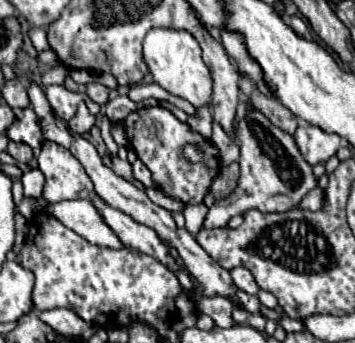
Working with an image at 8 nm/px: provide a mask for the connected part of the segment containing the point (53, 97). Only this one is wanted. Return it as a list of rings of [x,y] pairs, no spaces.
[[[48,86],[48,102],[56,118],[68,122],[76,114],[78,104],[82,102],[82,96],[66,90],[64,86]]]

